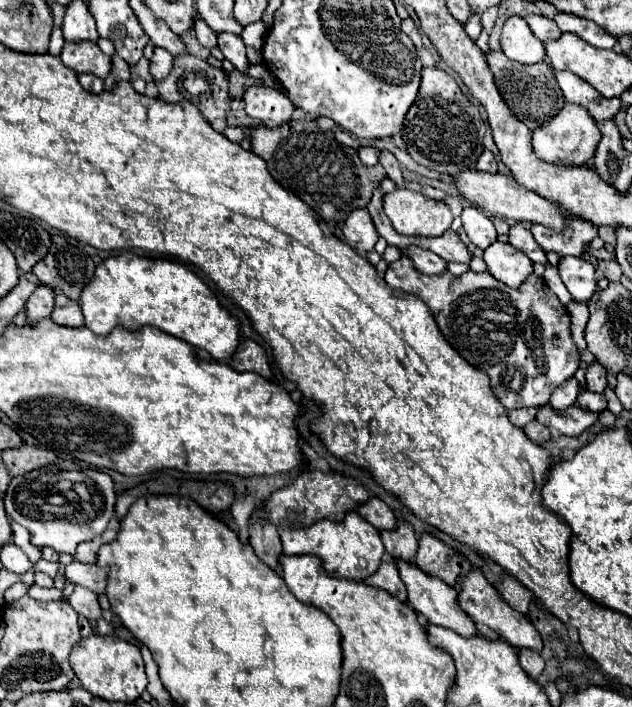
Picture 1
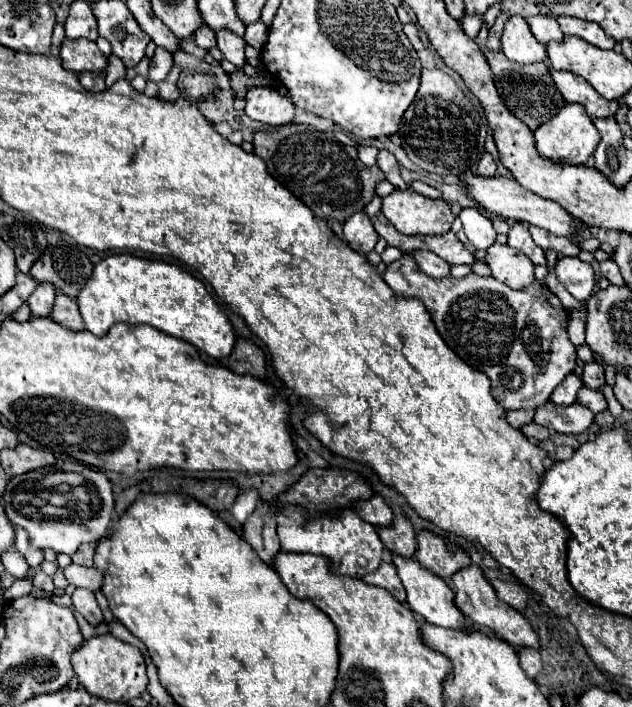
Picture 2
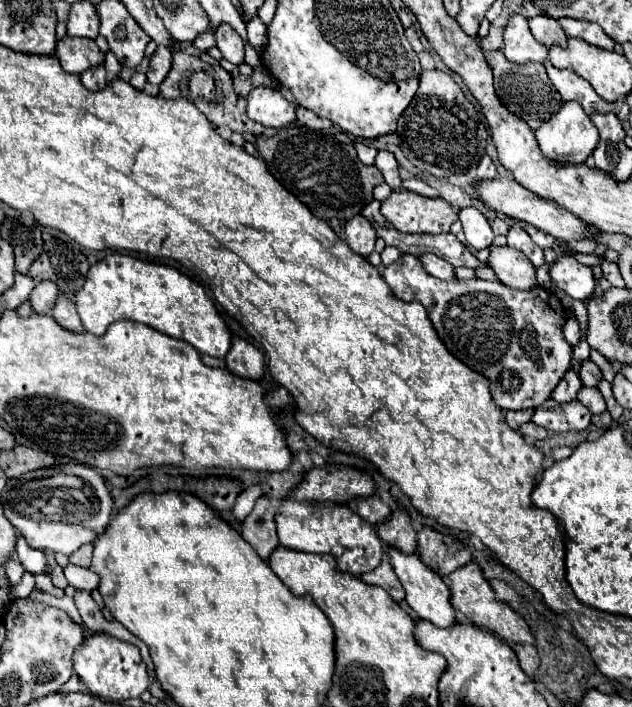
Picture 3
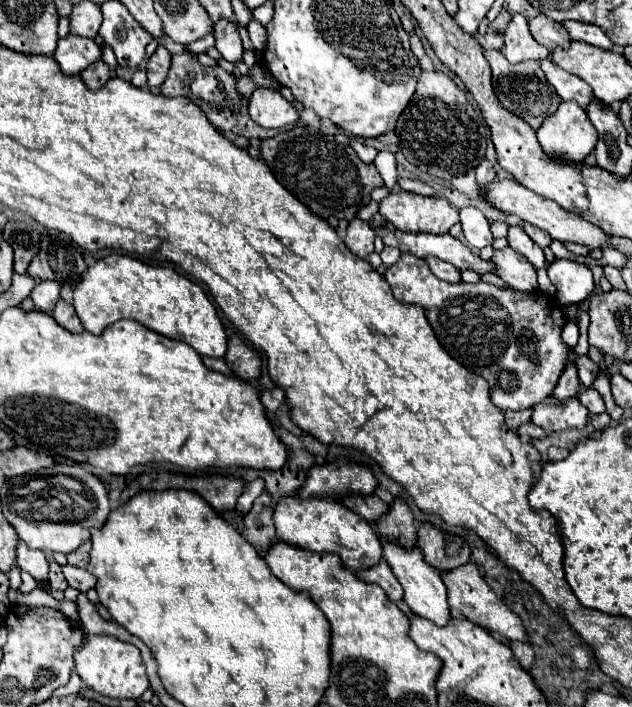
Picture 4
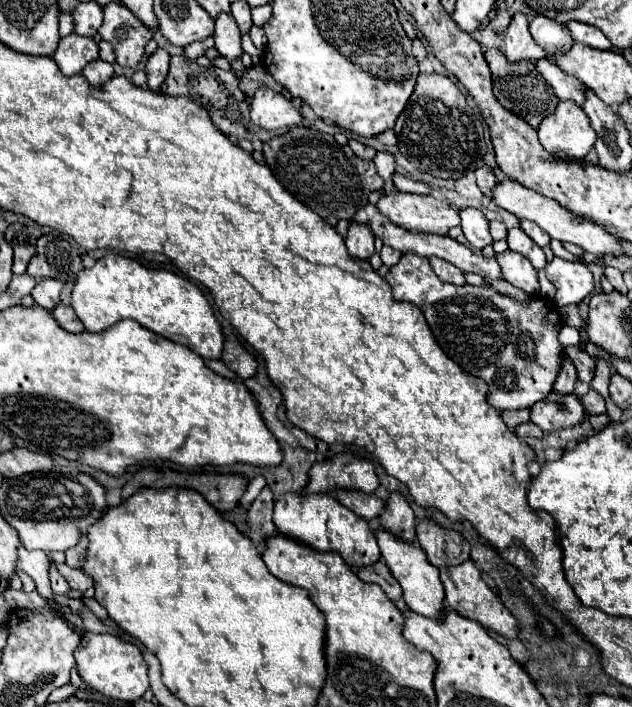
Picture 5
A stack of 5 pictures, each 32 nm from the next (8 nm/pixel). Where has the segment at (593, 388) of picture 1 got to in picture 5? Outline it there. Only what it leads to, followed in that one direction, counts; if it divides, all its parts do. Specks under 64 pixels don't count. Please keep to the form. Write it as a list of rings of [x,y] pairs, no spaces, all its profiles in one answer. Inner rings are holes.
[[[568,346],[566,354],[568,354],[568,358],[574,362],[574,366],[578,370],[578,380],[590,384],[590,380],[594,378],[596,362],[586,352],[582,352],[578,346]]]

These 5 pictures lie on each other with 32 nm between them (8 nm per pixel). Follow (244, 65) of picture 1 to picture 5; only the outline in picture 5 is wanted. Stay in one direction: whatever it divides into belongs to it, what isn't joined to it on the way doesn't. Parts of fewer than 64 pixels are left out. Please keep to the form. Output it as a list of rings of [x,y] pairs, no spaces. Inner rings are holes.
[[[218,16],[214,40],[216,40],[216,50],[220,52],[220,56],[224,56],[230,62],[244,54],[240,44],[240,30],[232,16]]]

